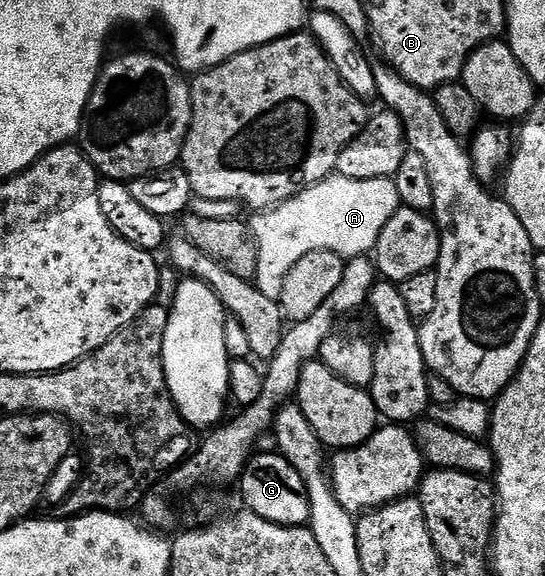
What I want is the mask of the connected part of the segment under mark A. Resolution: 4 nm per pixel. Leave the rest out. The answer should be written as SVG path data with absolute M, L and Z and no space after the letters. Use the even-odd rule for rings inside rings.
M332 175L326 177L321 183L317 183L313 187L309 187L305 191L301 191L295 197L290 197L285 203L274 205L271 209L265 209L254 214L255 217L249 221L249 228L251 234L255 236L255 246L257 247L257 271L255 272L255 279L253 284L261 291L261 295L269 295L269 299L278 301L281 295L281 287L285 283L285 275L289 275L289 271L293 271L293 267L300 259L305 259L305 255L309 255L309 251L333 251L337 256L350 259L353 257L361 257L370 254L374 250L377 239L381 235L381 231L385 227L385 223L389 223L389 219L393 219L393 215L400 208L399 196L397 195L397 187L394 180L390 177L382 177L381 179L349 179L348 177L340 177Z

